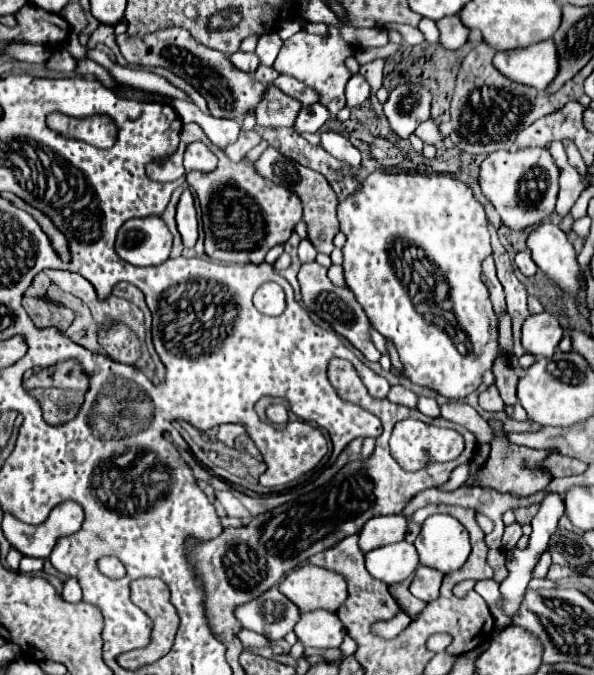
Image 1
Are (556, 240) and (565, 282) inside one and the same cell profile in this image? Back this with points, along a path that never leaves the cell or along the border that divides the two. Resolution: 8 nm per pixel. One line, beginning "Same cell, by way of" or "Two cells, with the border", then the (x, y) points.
Same cell, by way of (559, 270)

